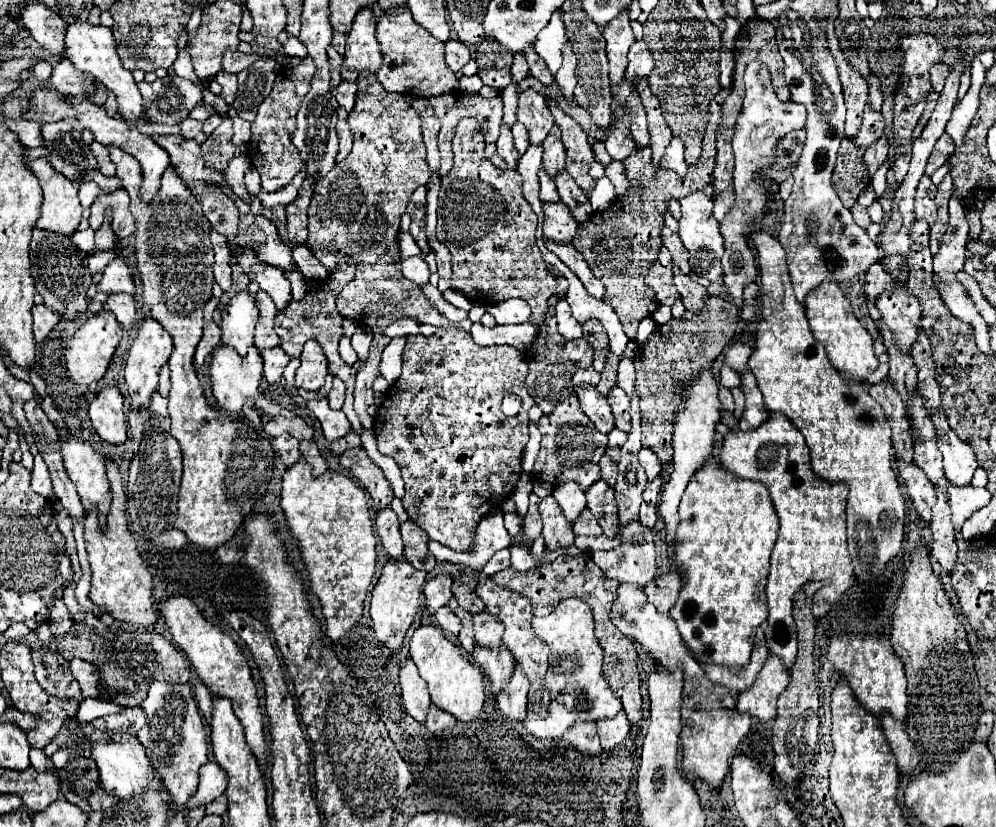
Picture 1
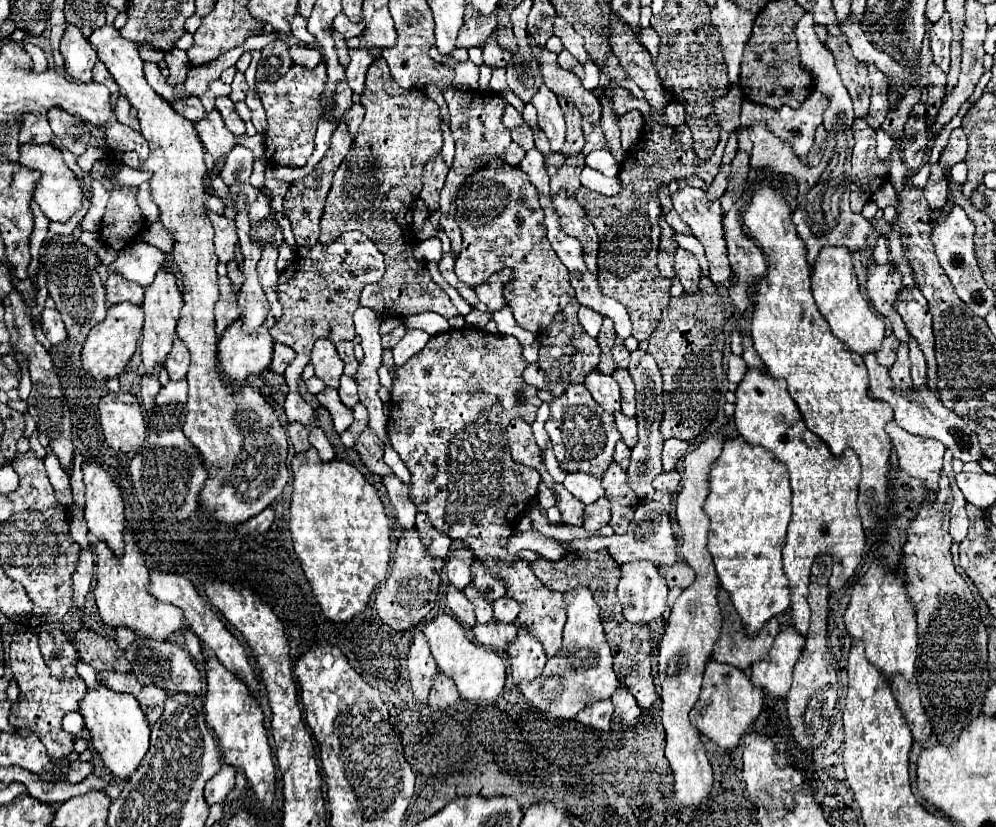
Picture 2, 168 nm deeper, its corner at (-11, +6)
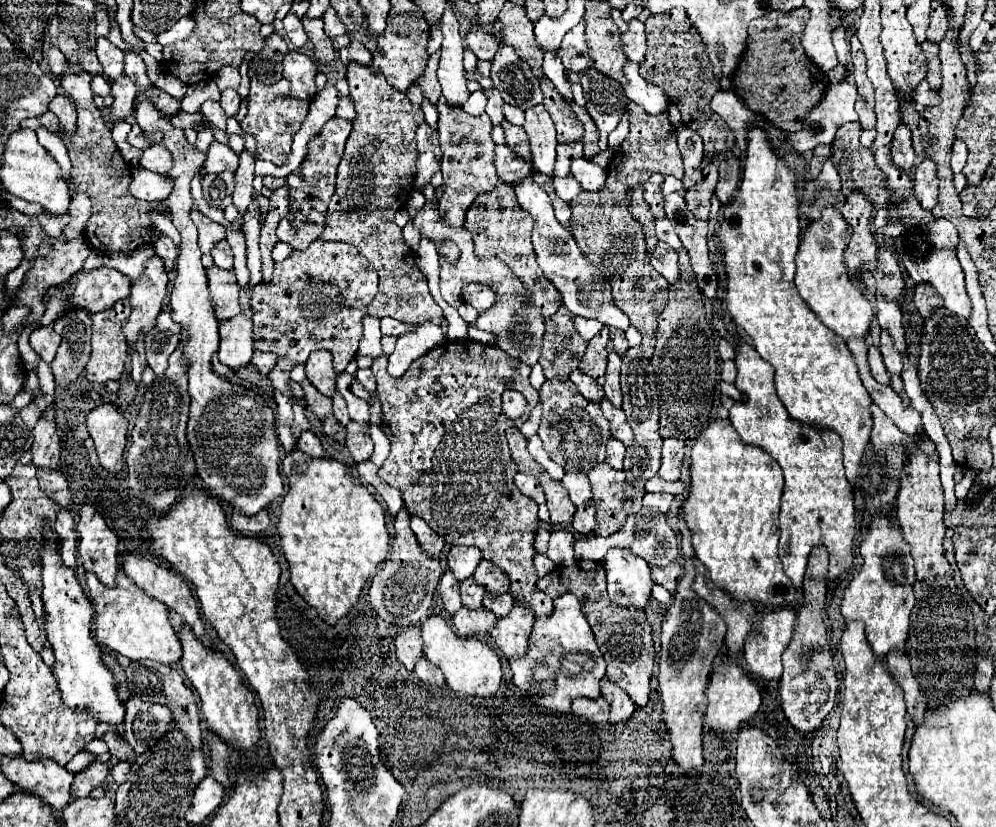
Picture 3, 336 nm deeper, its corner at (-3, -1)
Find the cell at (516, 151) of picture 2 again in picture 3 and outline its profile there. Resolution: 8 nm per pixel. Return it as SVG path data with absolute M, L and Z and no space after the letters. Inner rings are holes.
M506 145L496 147L498 157L498 175L502 181L514 185L516 179L522 179L524 175L532 175L532 167L522 157L514 157Z

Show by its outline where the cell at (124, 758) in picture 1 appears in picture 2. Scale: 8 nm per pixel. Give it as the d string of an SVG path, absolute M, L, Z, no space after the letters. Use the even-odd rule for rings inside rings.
M98 684L96 688L88 688L84 700L80 700L80 714L92 734L92 746L96 754L104 760L112 774L122 780L128 780L150 746L150 726L144 718L138 700L130 694L118 694L112 692L108 686Z

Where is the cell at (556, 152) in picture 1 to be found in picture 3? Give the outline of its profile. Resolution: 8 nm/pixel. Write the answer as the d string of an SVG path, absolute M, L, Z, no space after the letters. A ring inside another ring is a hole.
M542 79L540 83L542 83L542 93L544 93L544 107L548 107L548 113L558 131L558 143L580 141L584 127L572 113L570 105L564 101L564 97L556 91L556 87L548 79Z

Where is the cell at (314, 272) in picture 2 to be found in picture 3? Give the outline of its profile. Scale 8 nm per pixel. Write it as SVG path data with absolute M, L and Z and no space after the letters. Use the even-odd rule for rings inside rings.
M314 241L306 251L294 251L282 263L276 263L272 281L268 285L256 285L250 299L250 305L254 309L254 347L258 351L272 351L278 355L278 363L270 375L274 389L292 399L292 389L288 385L292 367L306 363L308 355L318 349L330 351L333 355L334 370L342 373L346 365L356 357L358 341L362 339L362 317L366 315L366 307L374 299L376 291L378 275L372 263L348 243Z

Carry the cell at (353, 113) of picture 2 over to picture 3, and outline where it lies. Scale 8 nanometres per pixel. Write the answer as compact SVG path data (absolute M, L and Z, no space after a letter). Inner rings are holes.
M342 97L338 107L336 107L336 115L342 117L342 119L348 119L348 121L354 121L354 103L350 97Z

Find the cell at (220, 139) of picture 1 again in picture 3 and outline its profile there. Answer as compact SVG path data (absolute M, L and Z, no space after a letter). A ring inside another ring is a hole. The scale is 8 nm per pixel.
M206 101L200 111L202 111L202 115L204 115L214 127L226 131L226 115L224 115L220 103L216 103L216 101Z

